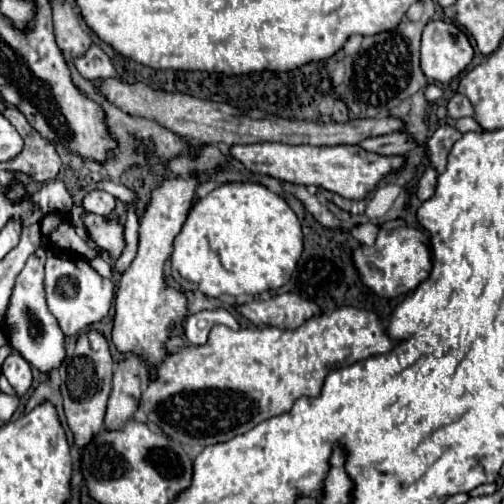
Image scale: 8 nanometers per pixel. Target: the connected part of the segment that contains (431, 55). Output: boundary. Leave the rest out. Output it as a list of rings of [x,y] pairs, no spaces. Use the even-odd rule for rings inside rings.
[[[429,21],[423,29],[420,46],[420,66],[425,77],[449,83],[473,59],[473,47],[467,35],[447,21]]]

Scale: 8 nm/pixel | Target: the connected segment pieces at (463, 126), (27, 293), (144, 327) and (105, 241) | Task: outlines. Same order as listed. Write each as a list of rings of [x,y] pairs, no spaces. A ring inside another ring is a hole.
[[[471,117],[457,119],[455,127],[457,127],[461,133],[469,133],[469,131],[475,131],[475,133],[479,133],[479,131],[483,131],[483,129],[481,129],[481,125],[477,125],[477,121],[475,121],[475,119],[471,119]]]
[[[37,249],[27,259],[25,269],[17,275],[5,321],[7,321],[7,325],[11,325],[9,345],[15,347],[33,367],[37,367],[43,373],[49,373],[51,369],[59,367],[65,357],[65,349],[63,349],[65,335],[63,335],[61,327],[57,325],[55,317],[47,309],[45,289],[43,289],[43,273],[45,273],[43,265],[45,265],[45,249]]]
[[[177,177],[163,181],[151,197],[151,203],[139,221],[139,251],[131,267],[123,273],[117,303],[115,303],[115,325],[113,343],[121,353],[135,353],[149,361],[151,367],[159,365],[167,355],[165,341],[171,335],[181,335],[181,323],[187,315],[185,295],[167,287],[163,279],[163,263],[173,251],[173,239],[181,231],[187,213],[191,209],[191,199],[199,187],[199,179]]]
[[[83,211],[83,225],[87,229],[87,237],[95,241],[103,253],[111,259],[119,259],[127,243],[123,237],[123,225],[117,217],[97,217],[95,213]]]

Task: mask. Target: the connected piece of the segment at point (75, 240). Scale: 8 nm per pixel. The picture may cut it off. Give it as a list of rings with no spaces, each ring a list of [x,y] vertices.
[[[63,219],[49,235],[49,241],[53,247],[59,247],[59,249],[69,249],[69,251],[75,251],[75,253],[81,253],[83,257],[91,259],[91,257],[97,257],[97,251],[89,249],[89,245],[75,233],[73,225],[69,219]]]

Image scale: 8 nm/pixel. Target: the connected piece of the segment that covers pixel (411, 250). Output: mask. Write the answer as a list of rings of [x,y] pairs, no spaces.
[[[395,227],[395,229],[381,229],[377,233],[377,239],[371,247],[361,245],[353,251],[351,261],[361,277],[361,281],[379,297],[399,297],[411,293],[425,277],[431,273],[431,249],[429,249],[429,237],[421,229],[411,227]]]

